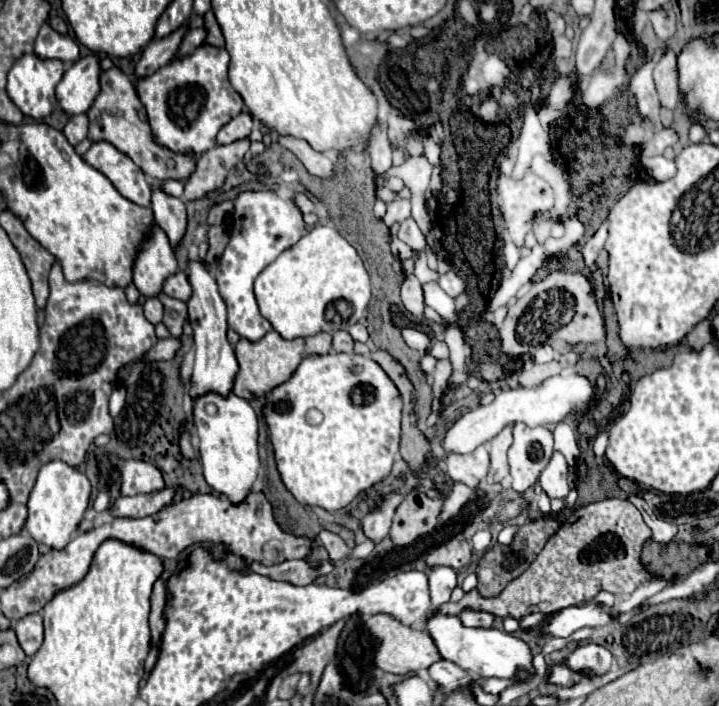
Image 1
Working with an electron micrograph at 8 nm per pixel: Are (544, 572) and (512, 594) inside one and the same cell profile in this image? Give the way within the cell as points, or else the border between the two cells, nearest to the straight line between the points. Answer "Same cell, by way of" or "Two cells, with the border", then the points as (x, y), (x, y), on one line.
Same cell, by way of (526, 579)

